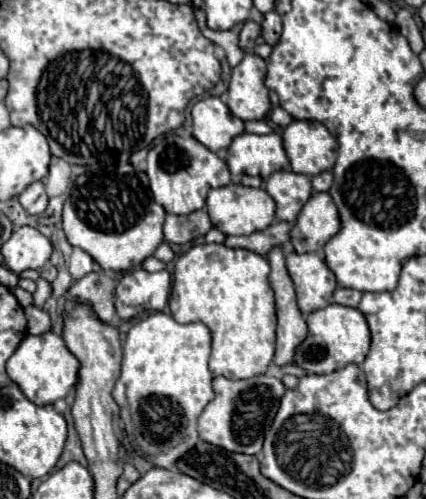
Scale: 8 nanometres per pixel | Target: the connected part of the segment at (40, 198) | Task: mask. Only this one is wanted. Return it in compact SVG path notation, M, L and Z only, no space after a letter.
M34 181L32 185L28 185L24 189L24 193L18 197L18 201L22 203L22 207L30 213L30 215L40 215L44 213L44 209L48 207L48 195L44 191L44 183L42 181Z

